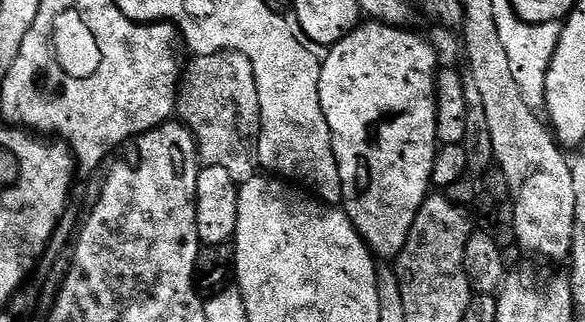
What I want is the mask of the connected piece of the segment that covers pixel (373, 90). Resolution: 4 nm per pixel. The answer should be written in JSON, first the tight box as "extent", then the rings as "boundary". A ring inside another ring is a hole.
{"extent":[321,22,441,258],"boundary":[[[378,22],[364,23],[346,39],[342,40],[340,44],[334,45],[328,51],[331,53],[328,54],[327,60],[325,56],[321,64],[321,106],[325,110],[325,118],[329,122],[329,130],[333,134],[333,150],[337,158],[337,166],[341,170],[341,182],[343,183],[342,207],[351,219],[353,227],[358,230],[359,237],[365,241],[372,253],[379,258],[382,258],[382,256],[399,257],[405,242],[409,238],[413,222],[433,188],[431,175],[433,174],[435,153],[439,144],[439,134],[437,132],[437,116],[439,114],[437,77],[440,75],[441,67],[439,68],[439,56],[435,53],[434,46],[411,31],[406,27],[395,27]]]}

